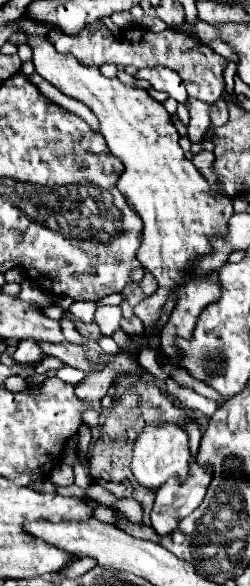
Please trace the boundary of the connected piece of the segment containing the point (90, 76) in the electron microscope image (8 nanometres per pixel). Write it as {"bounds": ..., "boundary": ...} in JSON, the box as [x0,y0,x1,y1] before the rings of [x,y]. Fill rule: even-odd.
{"bounds":[17,16,234,360],"boundary":[[[25,16],[17,20],[17,30],[27,36],[27,44],[33,50],[31,60],[35,72],[65,96],[75,98],[93,110],[99,120],[99,134],[105,138],[111,154],[125,166],[117,180],[117,188],[143,220],[143,242],[137,258],[159,282],[157,292],[135,306],[135,316],[143,320],[147,330],[153,330],[171,290],[177,292],[177,304],[169,322],[161,330],[161,350],[169,360],[175,360],[175,336],[189,338],[201,310],[219,296],[217,272],[203,280],[195,280],[185,268],[211,250],[211,236],[227,236],[228,222],[234,214],[232,198],[213,194],[207,180],[199,174],[193,162],[185,158],[185,152],[179,146],[179,132],[163,104],[153,100],[143,88],[123,84],[119,78],[105,78],[97,66],[87,66],[75,56],[59,54],[49,42],[49,32],[53,28],[53,24],[35,22]]]}

